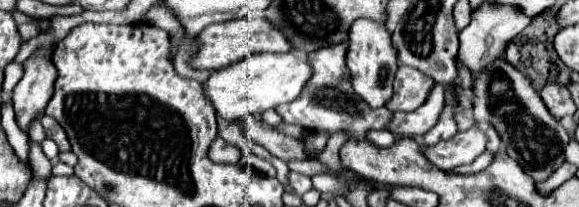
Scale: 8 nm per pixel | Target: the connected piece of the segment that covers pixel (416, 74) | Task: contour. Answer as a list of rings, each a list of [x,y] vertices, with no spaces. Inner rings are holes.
[[[399,66],[395,74],[395,82],[393,82],[395,92],[393,92],[393,98],[387,102],[387,108],[391,112],[417,110],[419,104],[425,102],[433,84],[435,82],[427,78],[425,74],[421,74],[419,70],[409,66]]]

